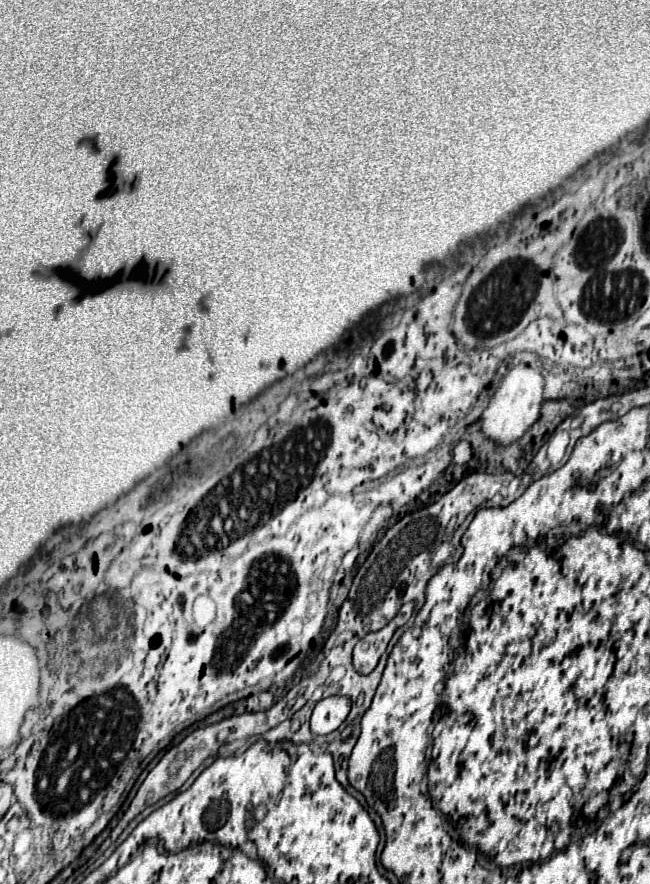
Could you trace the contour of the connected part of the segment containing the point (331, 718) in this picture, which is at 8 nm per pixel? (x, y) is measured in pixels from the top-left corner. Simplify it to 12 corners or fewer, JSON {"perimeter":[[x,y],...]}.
{"perimeter":[[322,698],[312,712],[312,732],[328,734],[346,720],[350,698]]}

